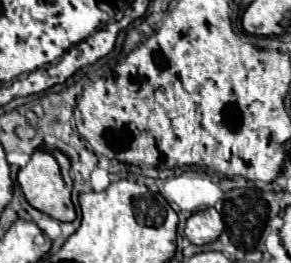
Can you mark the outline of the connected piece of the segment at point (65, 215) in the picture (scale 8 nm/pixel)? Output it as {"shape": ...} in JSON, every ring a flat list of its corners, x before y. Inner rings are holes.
{"shape":[[40,149,34,151,28,165,20,169,18,183,26,201,34,209,58,221,76,219,76,211,70,201,70,189,66,187,60,165,52,153]]}

